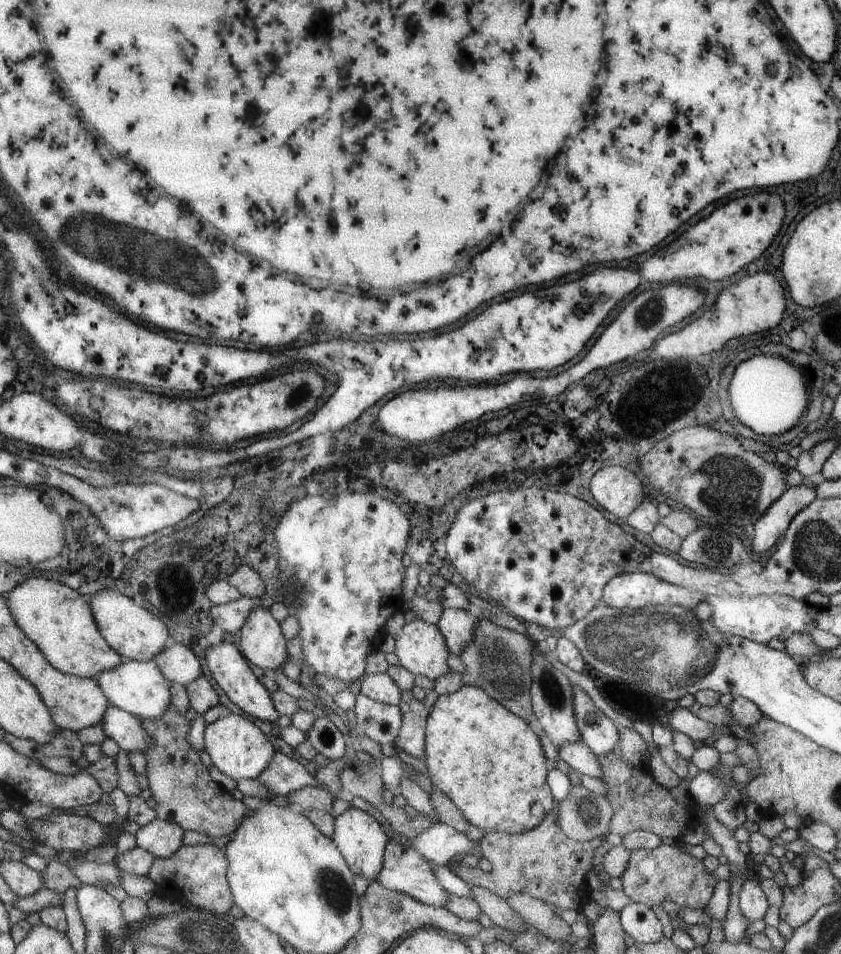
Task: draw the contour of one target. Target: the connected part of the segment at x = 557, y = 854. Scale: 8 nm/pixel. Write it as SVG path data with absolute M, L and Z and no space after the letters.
M551 810L541 822L531 830L521 834L508 835L506 832L486 832L475 844L481 850L481 857L488 860L491 864L491 870L484 872L479 867L465 867L461 863L450 870L454 875L466 881L469 886L479 886L496 894L498 897L507 898L509 894L523 893L547 902L551 906L558 906L563 910L577 910L590 898L590 887L586 884L585 872L593 870L593 852L600 842L606 840L605 836L595 836L587 841L579 842L567 838L558 828L558 813Z

